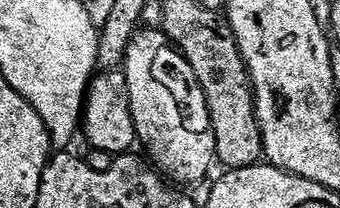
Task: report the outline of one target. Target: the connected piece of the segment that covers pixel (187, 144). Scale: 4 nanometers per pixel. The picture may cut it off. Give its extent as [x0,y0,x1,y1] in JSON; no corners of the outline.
[122,28,214,186]

